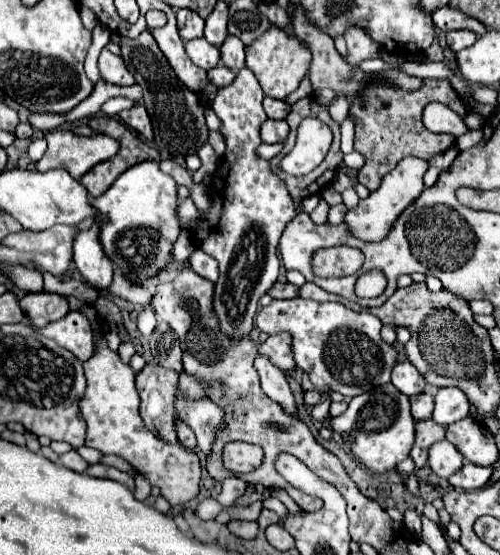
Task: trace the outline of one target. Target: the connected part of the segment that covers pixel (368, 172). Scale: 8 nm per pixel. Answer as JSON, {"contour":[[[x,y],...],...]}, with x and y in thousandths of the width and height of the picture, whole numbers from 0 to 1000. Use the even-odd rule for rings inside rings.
{"contour":[[[866,142],[866,146],[854,146],[850,160],[838,160],[838,164],[810,164],[798,157],[766,153],[762,146],[746,146],[714,175],[706,175],[698,207],[710,218],[710,272],[718,272],[730,283],[730,297],[718,308],[718,330],[730,333],[738,344],[750,344],[762,333],[762,323],[782,305],[790,305],[790,297],[806,283],[834,279],[842,286],[862,286],[878,276],[890,276],[898,265],[906,265],[914,254],[906,243],[850,236],[842,214],[846,214],[850,189],[866,182],[890,186],[910,204],[930,207],[934,189],[914,171],[918,168],[898,153],[898,146]],[[858,150],[866,157],[858,157]]]}

